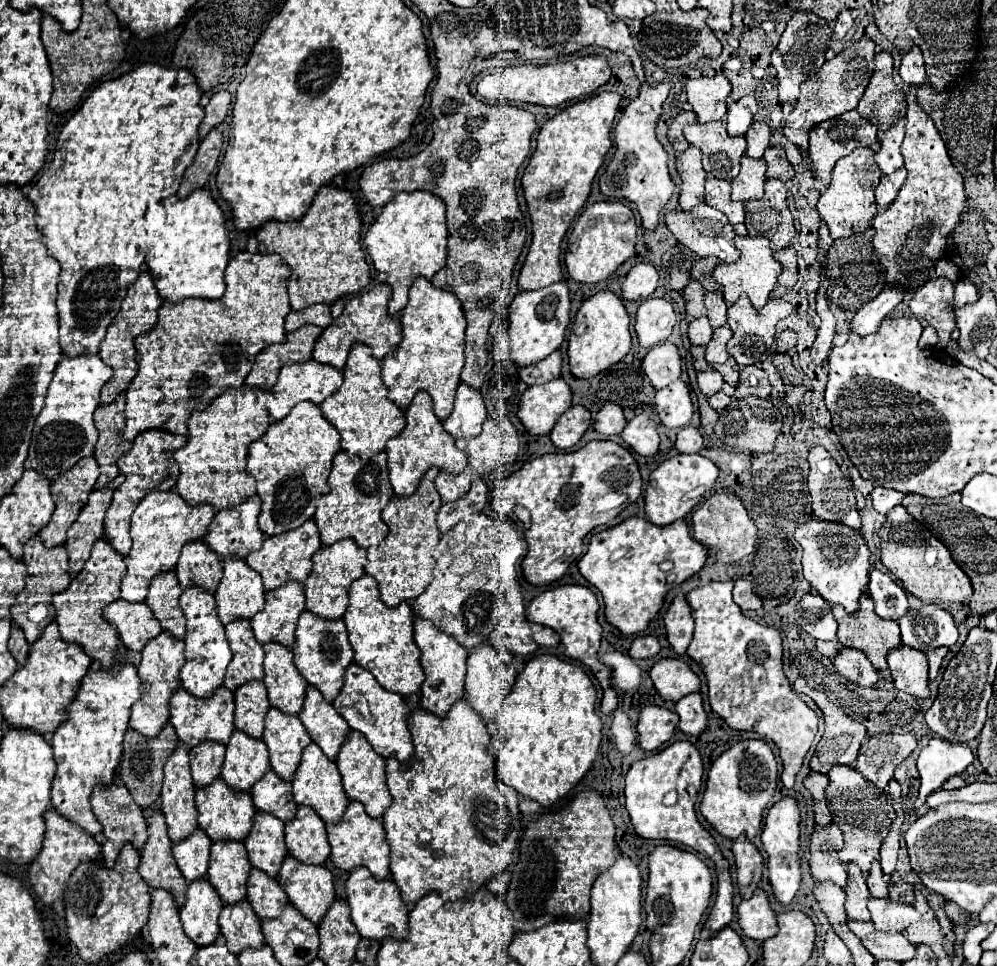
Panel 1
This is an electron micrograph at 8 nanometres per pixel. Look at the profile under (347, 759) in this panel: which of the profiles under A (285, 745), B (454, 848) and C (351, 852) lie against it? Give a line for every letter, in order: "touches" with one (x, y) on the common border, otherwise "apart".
A: apart
B: touches (387, 788)
C: touches (365, 809)

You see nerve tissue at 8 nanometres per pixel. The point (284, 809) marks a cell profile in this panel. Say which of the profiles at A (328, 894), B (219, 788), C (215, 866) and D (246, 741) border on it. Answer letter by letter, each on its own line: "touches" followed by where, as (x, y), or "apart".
A: apart
B: touches (252, 800)
C: apart
D: touches (258, 779)

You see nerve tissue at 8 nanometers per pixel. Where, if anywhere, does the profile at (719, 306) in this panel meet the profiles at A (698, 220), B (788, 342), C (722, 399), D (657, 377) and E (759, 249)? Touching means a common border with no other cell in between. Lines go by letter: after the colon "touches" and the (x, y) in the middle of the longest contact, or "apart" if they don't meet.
A: apart
B: apart
C: apart
D: apart
E: touches (724, 298)

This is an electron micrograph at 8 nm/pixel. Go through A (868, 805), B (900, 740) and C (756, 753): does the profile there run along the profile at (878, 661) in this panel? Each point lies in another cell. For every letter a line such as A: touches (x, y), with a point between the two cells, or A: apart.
A: apart
B: apart
C: apart

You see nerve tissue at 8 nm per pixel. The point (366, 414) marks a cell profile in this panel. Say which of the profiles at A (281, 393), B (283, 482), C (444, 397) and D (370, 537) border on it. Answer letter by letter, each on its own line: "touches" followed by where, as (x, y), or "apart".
A: touches (336, 390)
B: touches (332, 425)
C: touches (388, 388)
D: touches (361, 455)

